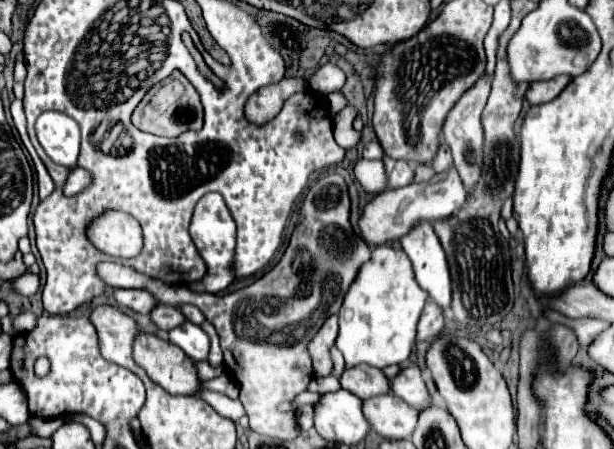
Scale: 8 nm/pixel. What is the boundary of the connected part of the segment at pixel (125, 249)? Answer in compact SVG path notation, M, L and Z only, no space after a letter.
M128 215L128 231L116 231L120 223L92 223L86 229L88 239L96 245L96 249L106 251L112 257L130 259L142 251L142 229L132 215Z

